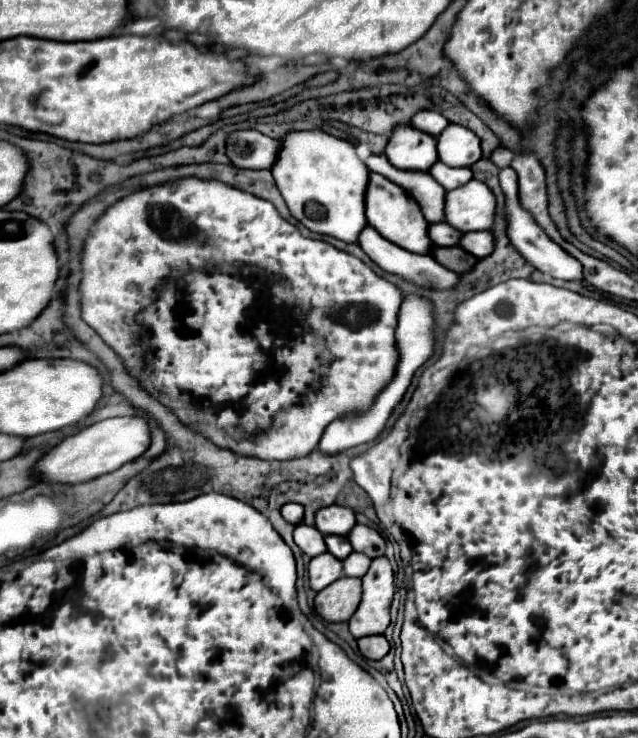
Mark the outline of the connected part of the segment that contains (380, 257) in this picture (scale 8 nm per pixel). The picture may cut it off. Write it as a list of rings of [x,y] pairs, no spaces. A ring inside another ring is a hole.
[[[365,226],[359,234],[359,246],[365,250],[365,254],[375,262],[379,264],[385,272],[391,272],[391,274],[399,274],[401,278],[409,280],[409,282],[415,282],[419,286],[427,284],[431,288],[451,288],[457,284],[459,280],[459,274],[455,274],[453,270],[447,270],[445,266],[441,266],[433,256],[425,256],[425,254],[413,254],[409,250],[403,250],[399,248],[397,244],[385,240],[379,236],[379,232],[373,228],[373,226]]]

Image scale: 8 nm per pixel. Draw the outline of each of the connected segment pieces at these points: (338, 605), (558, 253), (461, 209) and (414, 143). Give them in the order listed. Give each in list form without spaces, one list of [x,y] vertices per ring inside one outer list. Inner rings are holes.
[[[339,578],[315,596],[315,612],[327,622],[347,622],[361,602],[361,580]]]
[[[505,168],[499,172],[499,182],[505,194],[505,220],[507,220],[507,236],[511,240],[511,244],[517,248],[517,252],[531,262],[539,272],[545,272],[553,278],[561,278],[561,280],[581,280],[581,264],[577,264],[577,260],[573,260],[573,256],[569,256],[559,244],[553,244],[553,240],[549,240],[549,236],[545,236],[545,232],[541,232],[541,228],[537,228],[537,224],[533,224],[533,216],[529,216],[529,212],[525,212],[517,200],[517,172],[513,172],[513,168]]]
[[[481,180],[449,190],[445,196],[445,222],[459,232],[489,230],[495,216],[495,196]]]
[[[399,124],[385,148],[389,162],[401,170],[429,170],[437,162],[437,140],[411,124]]]

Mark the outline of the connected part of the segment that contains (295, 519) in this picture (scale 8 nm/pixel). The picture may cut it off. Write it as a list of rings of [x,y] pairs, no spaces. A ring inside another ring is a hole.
[[[285,504],[281,508],[281,514],[291,524],[301,524],[301,520],[303,520],[303,508],[301,508],[301,504]]]

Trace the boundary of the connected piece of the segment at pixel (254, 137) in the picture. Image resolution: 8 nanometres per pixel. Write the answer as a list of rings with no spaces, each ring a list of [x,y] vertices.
[[[235,130],[227,136],[227,156],[237,168],[269,170],[277,158],[279,140],[257,130]]]

